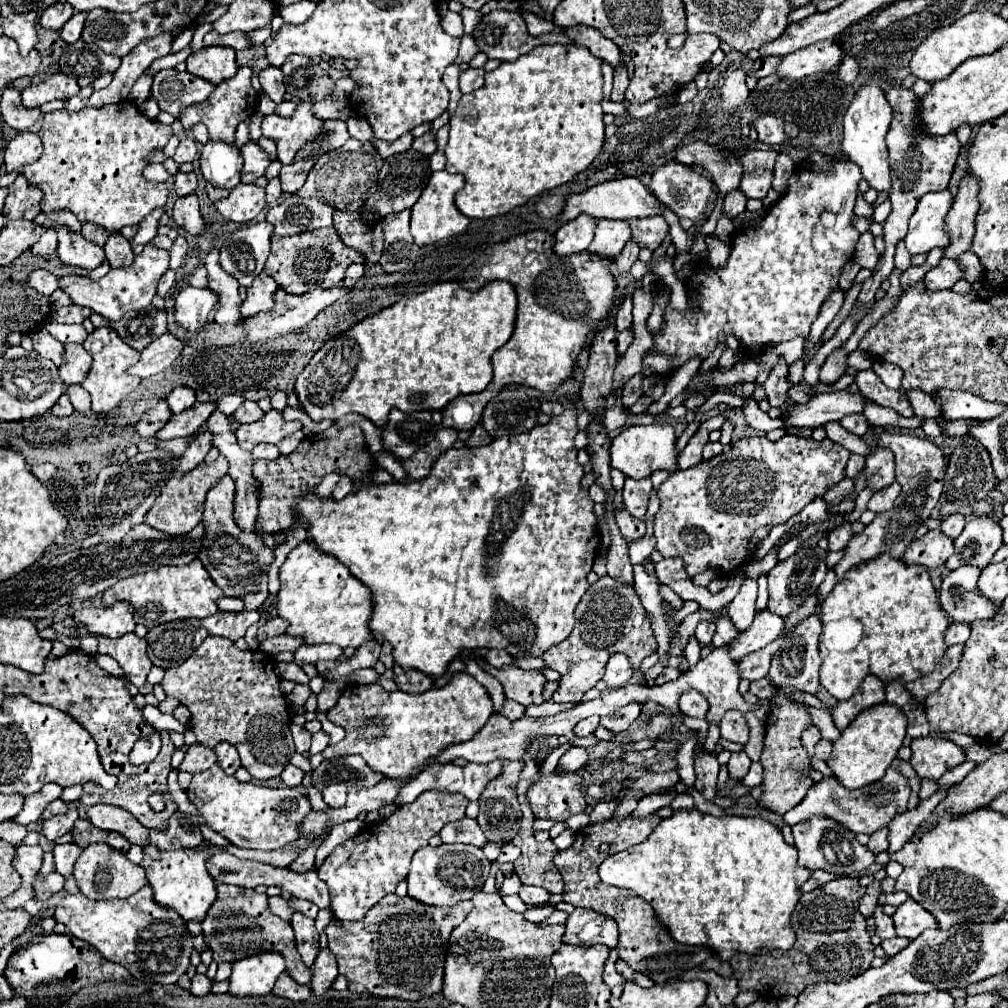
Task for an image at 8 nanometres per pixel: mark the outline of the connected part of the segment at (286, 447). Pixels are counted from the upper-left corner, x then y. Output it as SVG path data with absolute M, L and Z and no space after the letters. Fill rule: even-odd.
M295 431L293 435L289 435L289 437L285 437L281 443L279 443L279 449L281 449L281 453L285 455L285 453L291 453L297 445L299 445L299 441L303 439L303 431Z

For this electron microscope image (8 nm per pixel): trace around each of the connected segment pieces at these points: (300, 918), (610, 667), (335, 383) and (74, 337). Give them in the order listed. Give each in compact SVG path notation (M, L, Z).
M295 911L289 923L295 931L295 943L297 943L297 951L301 955L301 961L307 967L311 967L317 953L319 953L319 933L315 929L315 921L311 917L305 917L303 913Z
M623 653L611 655L611 659L607 663L605 677L603 677L603 681L607 683L607 687L627 685L631 681L631 677L633 677L633 667L631 667L627 655L623 655Z
M455 281L435 283L427 291L403 297L399 303L367 317L343 335L329 339L295 381L299 403L313 421L335 421L341 415L359 413L377 427L389 421L393 407L403 413L441 411L455 397L479 393L489 385L493 379L491 355L513 335L515 309L517 295L507 281L487 283L477 293L463 289Z
M54 320L47 322L44 327L61 343L83 343L88 337L88 332L82 324L61 324Z

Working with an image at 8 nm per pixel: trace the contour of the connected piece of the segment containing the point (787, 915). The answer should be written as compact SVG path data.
M697 809L693 811L675 811L673 817L663 819L657 829L651 833L651 837L641 843L641 845L633 845L627 851L609 855L601 865L599 865L599 877L603 883L613 885L613 887L623 887L623 889L631 889L635 891L641 899L645 899L657 917L657 923L663 925L669 935L683 945L697 945L697 947L705 947L711 949L721 961L729 961L735 953L747 953L747 955L759 955L761 951L767 949L781 949L781 951L789 951L795 943L795 933L791 929L791 913L801 897L801 885L811 877L809 869L803 869L797 865L797 851L793 845L787 845L781 831L777 827L773 827L769 821L761 819L761 817L735 817L735 815L727 815L727 817L713 817L713 815L705 815Z

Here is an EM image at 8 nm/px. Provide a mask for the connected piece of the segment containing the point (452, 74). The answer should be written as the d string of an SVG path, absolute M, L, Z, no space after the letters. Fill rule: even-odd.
M451 63L447 69L445 69L445 73L443 73L443 81L445 81L445 85L447 85L447 89L449 89L449 93L451 93L451 101L449 101L449 113L453 113L455 111L455 107L457 107L457 103L459 103L459 99L461 99L461 91L459 91L459 65L457 63Z

